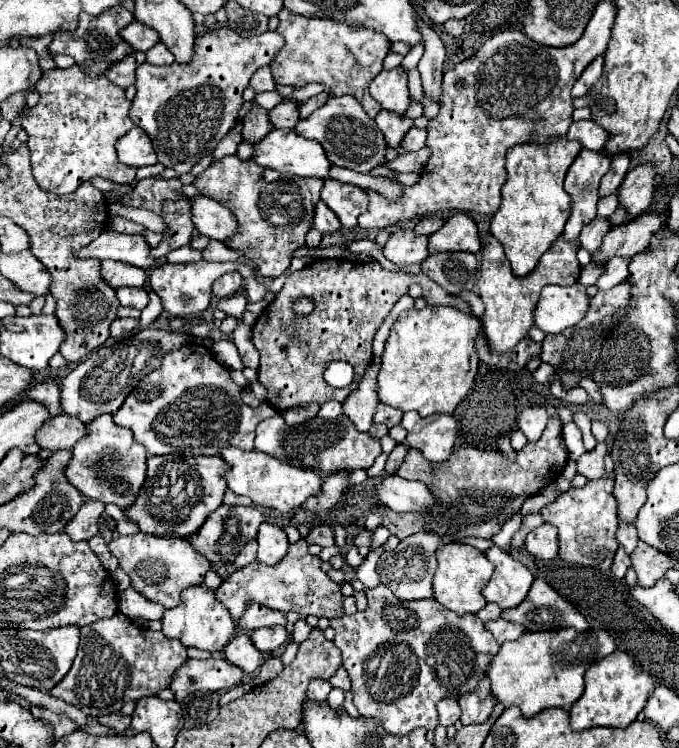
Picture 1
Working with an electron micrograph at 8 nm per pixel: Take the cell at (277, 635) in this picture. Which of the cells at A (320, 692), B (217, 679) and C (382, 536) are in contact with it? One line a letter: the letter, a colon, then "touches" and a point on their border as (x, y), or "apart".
A: apart
B: apart
C: apart

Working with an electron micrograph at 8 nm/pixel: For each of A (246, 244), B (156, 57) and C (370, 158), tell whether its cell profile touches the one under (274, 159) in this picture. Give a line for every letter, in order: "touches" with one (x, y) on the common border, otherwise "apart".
A: touches (284, 171)
B: apart
C: touches (315, 141)

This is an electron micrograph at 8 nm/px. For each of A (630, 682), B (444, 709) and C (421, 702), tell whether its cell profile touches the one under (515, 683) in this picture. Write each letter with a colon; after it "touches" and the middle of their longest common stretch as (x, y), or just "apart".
A: touches (584, 677)
B: apart
C: touches (492, 659)

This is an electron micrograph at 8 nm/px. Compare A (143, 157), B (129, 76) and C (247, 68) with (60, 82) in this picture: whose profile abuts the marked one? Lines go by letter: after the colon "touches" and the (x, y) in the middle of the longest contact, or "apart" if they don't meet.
A: touches (117, 152)
B: touches (113, 82)
C: touches (129, 114)

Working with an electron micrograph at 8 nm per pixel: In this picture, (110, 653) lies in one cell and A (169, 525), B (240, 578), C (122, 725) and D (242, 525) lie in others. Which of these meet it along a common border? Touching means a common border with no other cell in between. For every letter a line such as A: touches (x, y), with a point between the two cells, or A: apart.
A: apart
B: apart
C: touches (108, 713)
D: apart

